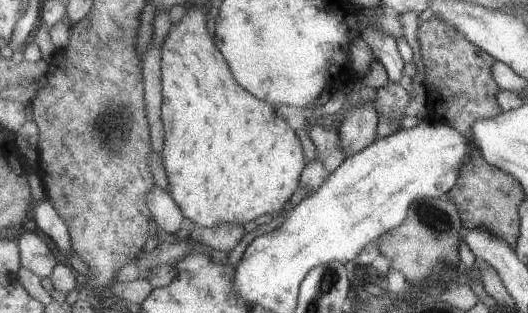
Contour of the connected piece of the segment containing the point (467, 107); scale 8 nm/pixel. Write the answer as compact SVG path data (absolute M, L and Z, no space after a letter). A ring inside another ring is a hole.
M439 16L424 17L419 23L418 34L426 66L430 115L443 124L448 123L451 128L457 128L467 138L471 138L473 144L475 124L479 120L497 118L504 112L497 102L497 95L503 91L495 78L497 58L471 42L457 26ZM451 92L454 93L452 103L447 100L447 96L452 95Z

